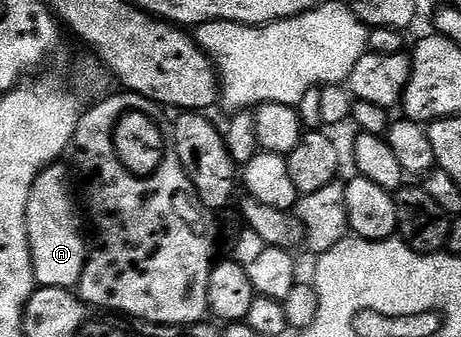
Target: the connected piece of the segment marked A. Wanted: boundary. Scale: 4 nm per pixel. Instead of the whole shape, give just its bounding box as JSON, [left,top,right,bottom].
[26,163,88,290]

